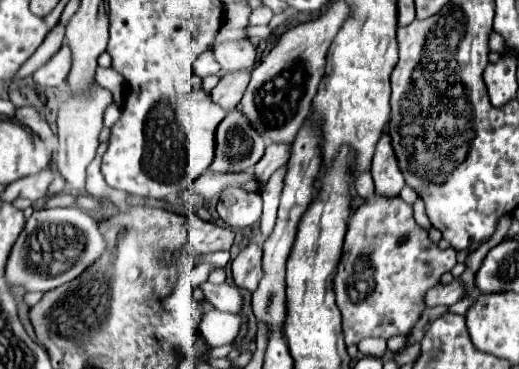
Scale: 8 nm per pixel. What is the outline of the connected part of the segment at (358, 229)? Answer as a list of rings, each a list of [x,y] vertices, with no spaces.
[[[372,196],[350,216],[344,252],[334,278],[336,304],[342,312],[346,344],[380,336],[384,310],[384,338],[408,334],[418,322],[428,288],[440,282],[444,272],[456,264],[456,250],[440,250],[412,216],[412,204],[400,196]]]

